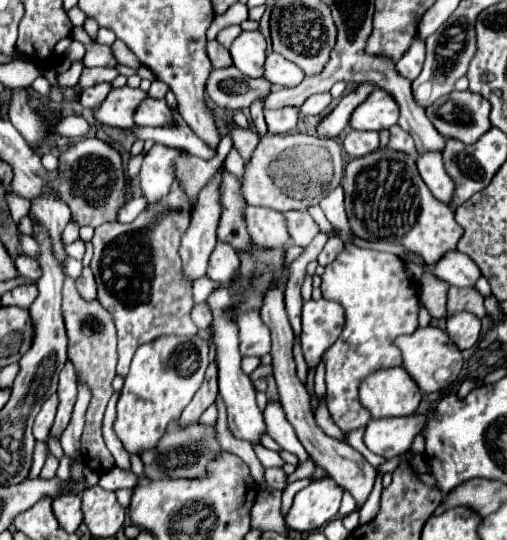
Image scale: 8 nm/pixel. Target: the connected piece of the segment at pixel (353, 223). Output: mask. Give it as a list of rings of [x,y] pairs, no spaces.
[[[384,147],[360,159],[352,159],[346,165],[342,187],[346,195],[346,215],[354,235],[370,241],[404,245],[422,255],[428,265],[450,249],[456,249],[456,243],[464,233],[456,223],[450,205],[438,201],[422,181],[416,159],[402,151]]]

